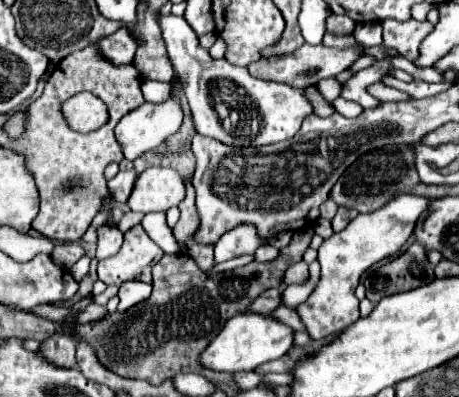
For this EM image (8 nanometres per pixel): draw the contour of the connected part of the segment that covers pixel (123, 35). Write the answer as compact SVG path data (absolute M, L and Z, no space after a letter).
M126 28L116 30L110 36L104 36L96 42L96 48L100 50L100 54L104 54L104 58L108 58L108 62L112 62L114 66L124 66L124 64L132 64L134 60L134 52L136 52L136 42L130 38Z

